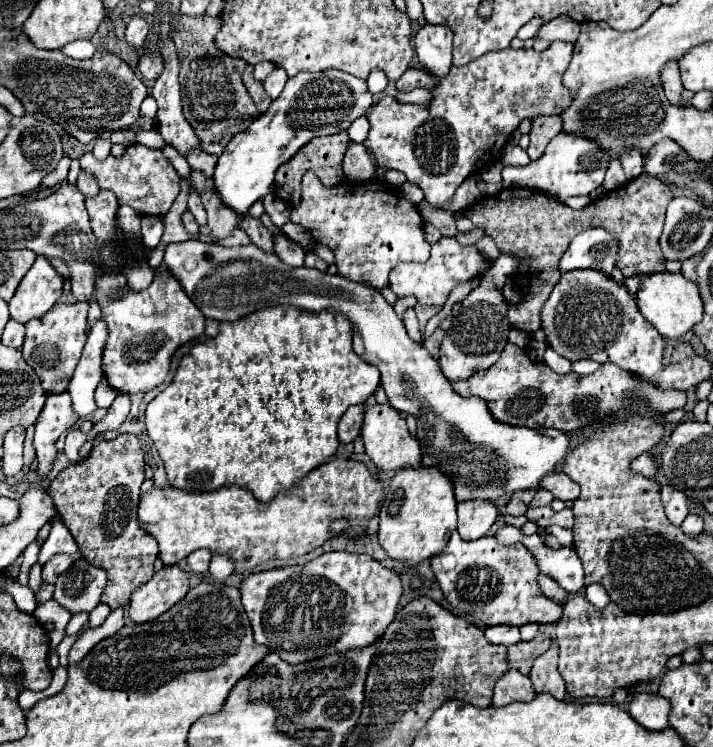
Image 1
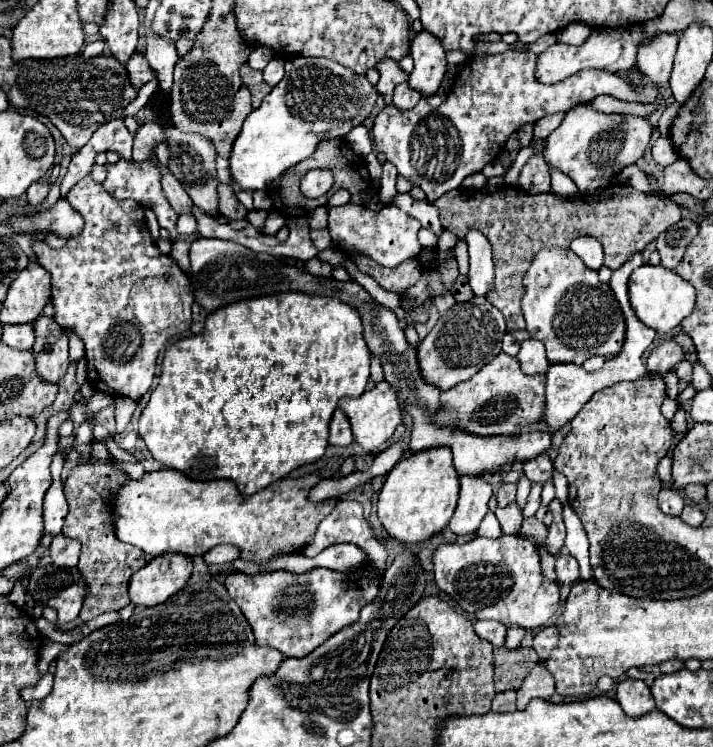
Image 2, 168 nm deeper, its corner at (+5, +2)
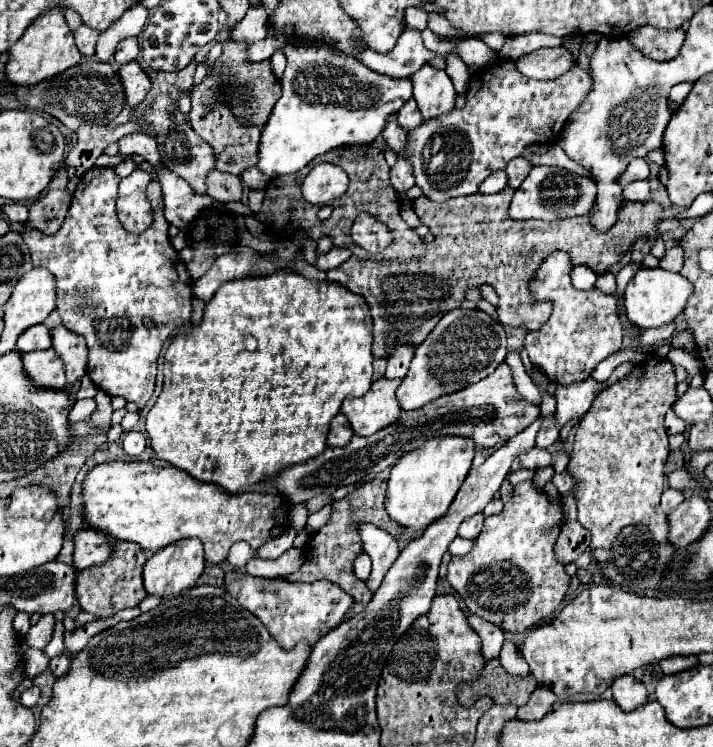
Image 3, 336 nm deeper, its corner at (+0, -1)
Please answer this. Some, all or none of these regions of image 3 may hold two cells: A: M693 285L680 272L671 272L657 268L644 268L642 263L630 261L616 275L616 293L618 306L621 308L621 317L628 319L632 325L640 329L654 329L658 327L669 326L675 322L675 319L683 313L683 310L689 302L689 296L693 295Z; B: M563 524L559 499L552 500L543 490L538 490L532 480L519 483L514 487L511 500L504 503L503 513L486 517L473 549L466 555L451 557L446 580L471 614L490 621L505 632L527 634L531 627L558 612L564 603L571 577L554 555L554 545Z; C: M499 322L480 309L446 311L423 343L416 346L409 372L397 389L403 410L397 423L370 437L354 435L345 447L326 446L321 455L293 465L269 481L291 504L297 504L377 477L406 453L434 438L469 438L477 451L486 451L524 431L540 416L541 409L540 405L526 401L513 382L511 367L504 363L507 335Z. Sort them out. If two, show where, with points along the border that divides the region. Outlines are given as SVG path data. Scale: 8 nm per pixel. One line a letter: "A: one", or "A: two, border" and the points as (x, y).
A: two, border (643, 268), (627, 283), (624, 289), (624, 310), (628, 318)
B: one
C: two, border (503, 361), (490, 374), (476, 382), (435, 398), (419, 408), (403, 411)

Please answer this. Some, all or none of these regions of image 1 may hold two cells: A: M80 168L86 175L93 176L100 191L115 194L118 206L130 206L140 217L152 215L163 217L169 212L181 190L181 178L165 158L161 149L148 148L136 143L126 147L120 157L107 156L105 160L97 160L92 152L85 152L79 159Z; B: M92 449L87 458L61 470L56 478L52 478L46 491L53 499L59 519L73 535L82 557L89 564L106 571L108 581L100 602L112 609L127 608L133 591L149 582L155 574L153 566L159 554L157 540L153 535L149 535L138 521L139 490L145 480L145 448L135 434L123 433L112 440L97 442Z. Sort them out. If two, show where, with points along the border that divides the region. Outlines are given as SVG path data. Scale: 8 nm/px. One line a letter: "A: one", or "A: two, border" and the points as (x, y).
A: one
B: one

